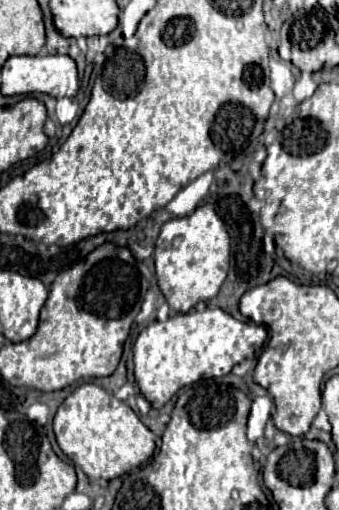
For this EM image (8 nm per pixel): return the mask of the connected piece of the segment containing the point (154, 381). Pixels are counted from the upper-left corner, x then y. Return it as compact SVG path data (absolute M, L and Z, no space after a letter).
M220 308L176 314L166 322L150 322L134 344L134 374L142 396L162 408L180 388L202 378L220 378L246 358L252 358L266 342L266 326L242 322Z

